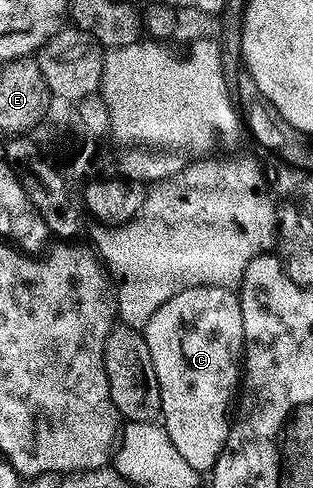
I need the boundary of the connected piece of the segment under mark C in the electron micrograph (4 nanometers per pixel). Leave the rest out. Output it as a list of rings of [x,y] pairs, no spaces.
[[[227,287],[183,289],[151,313],[143,334],[159,377],[160,422],[167,437],[191,469],[212,472],[229,436],[231,408],[243,374],[245,334],[238,292]]]

